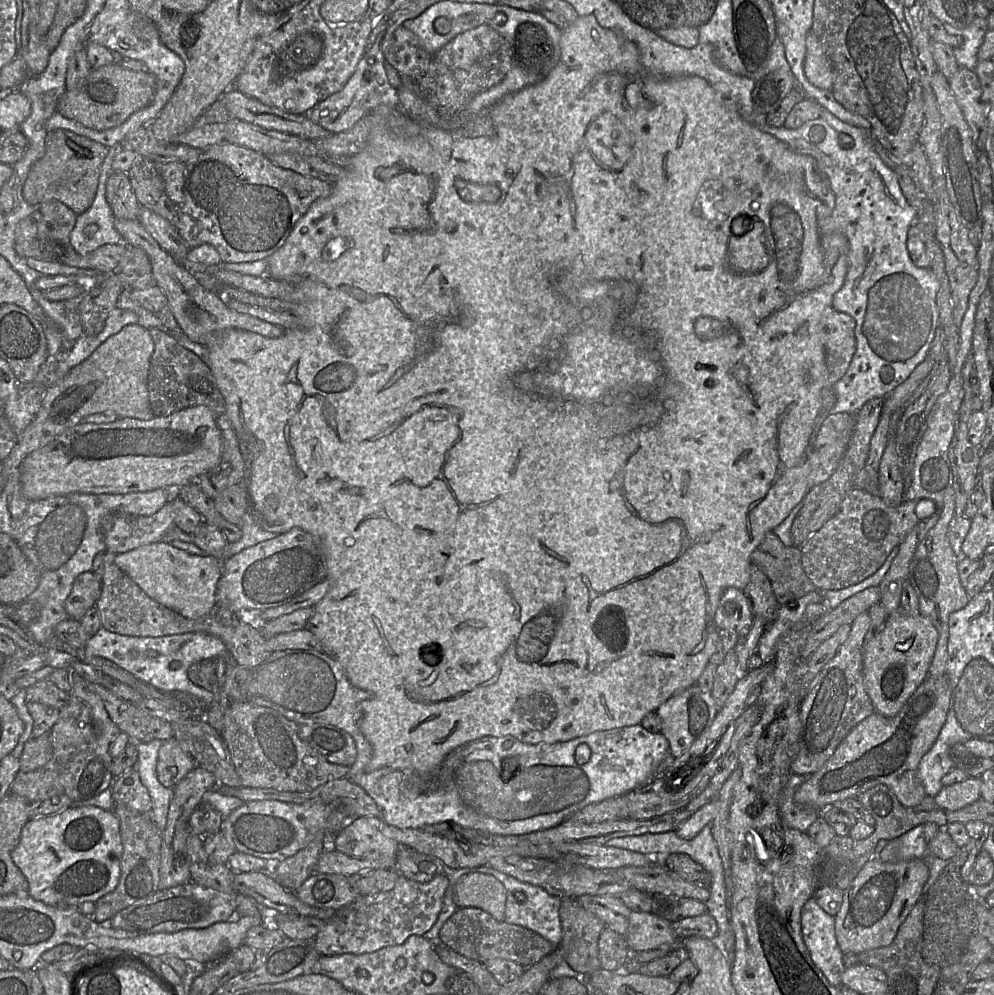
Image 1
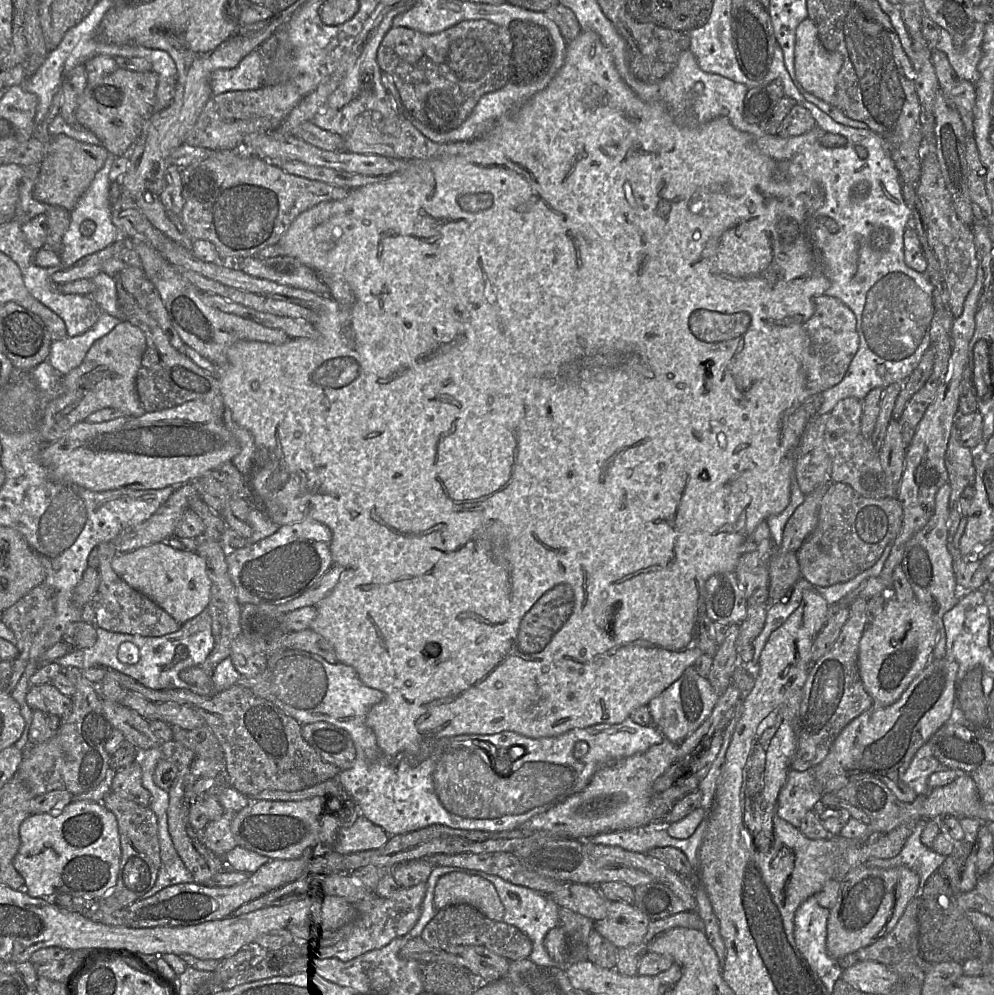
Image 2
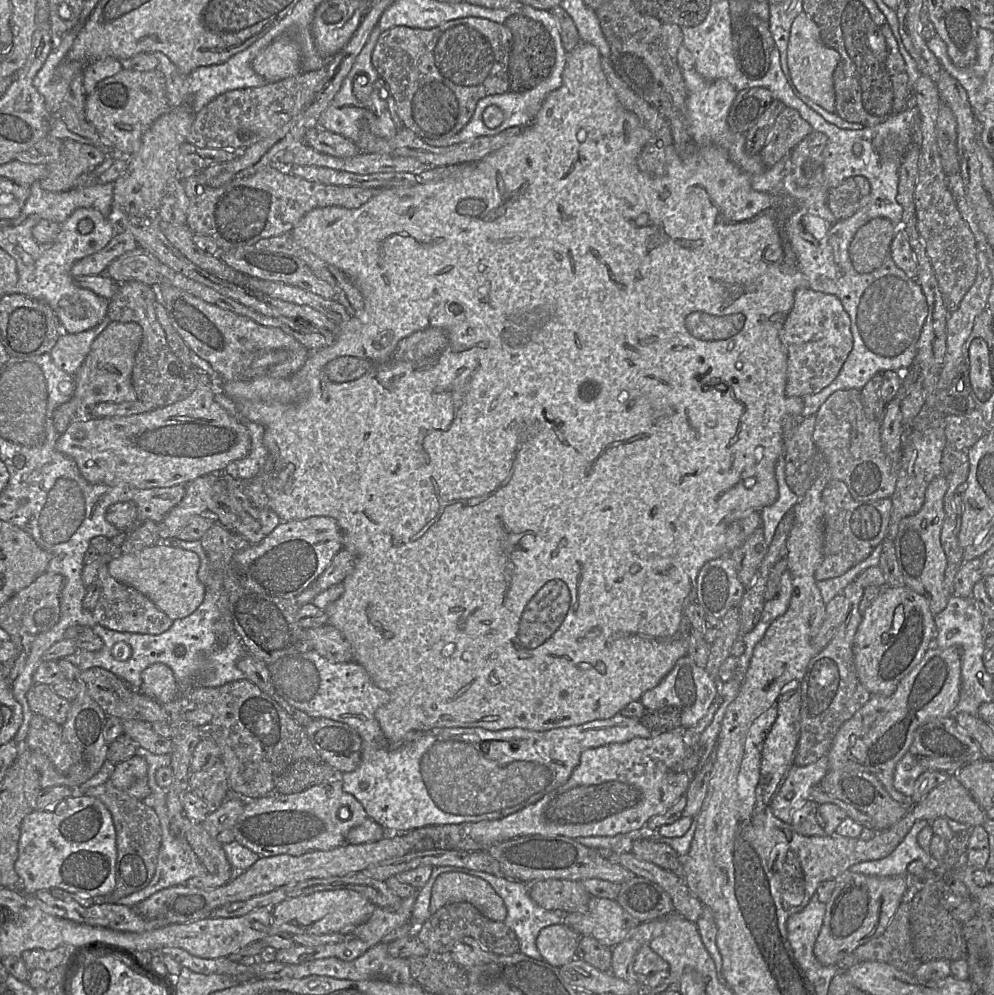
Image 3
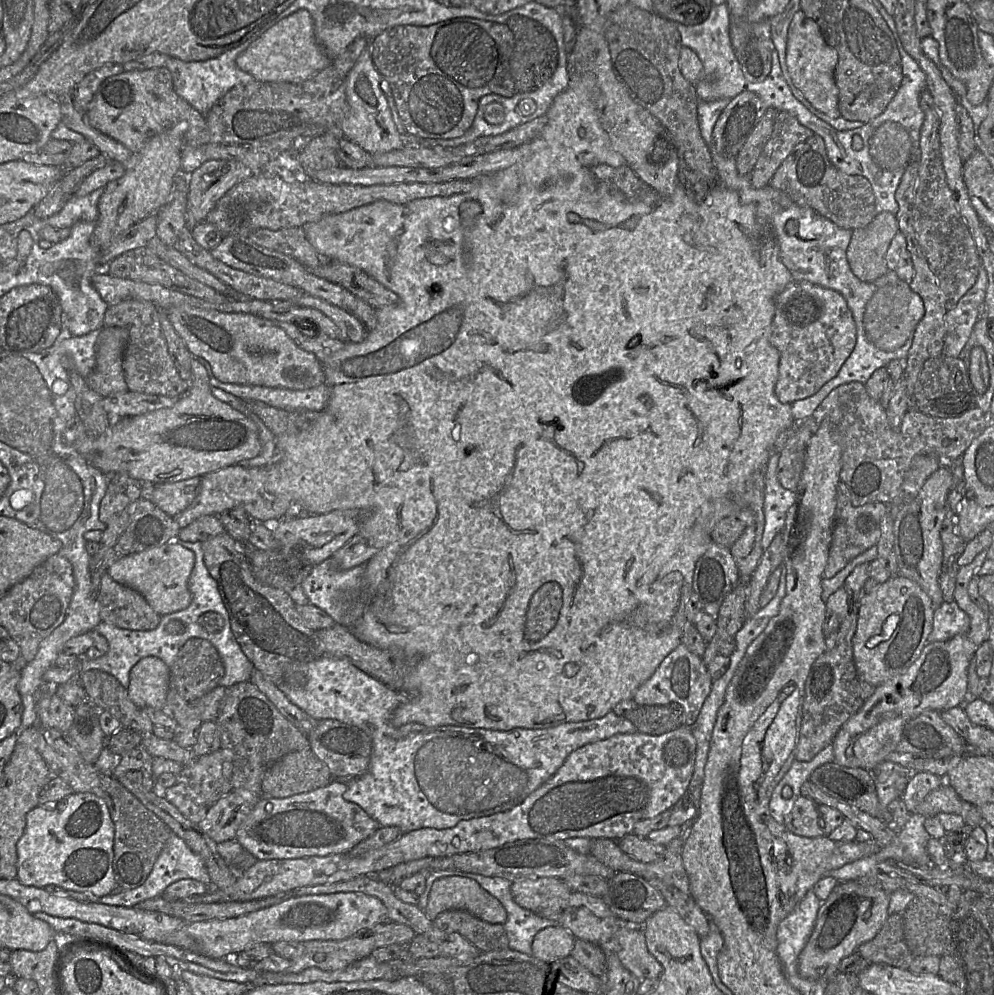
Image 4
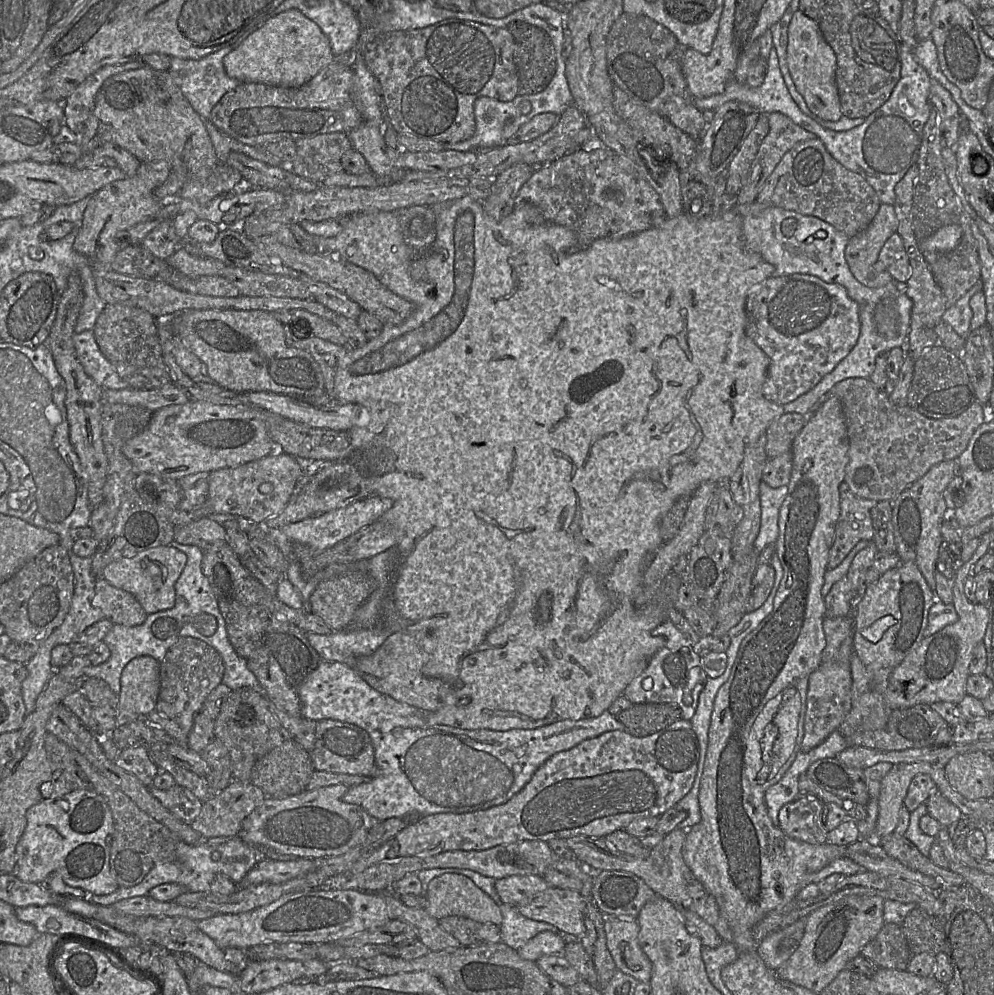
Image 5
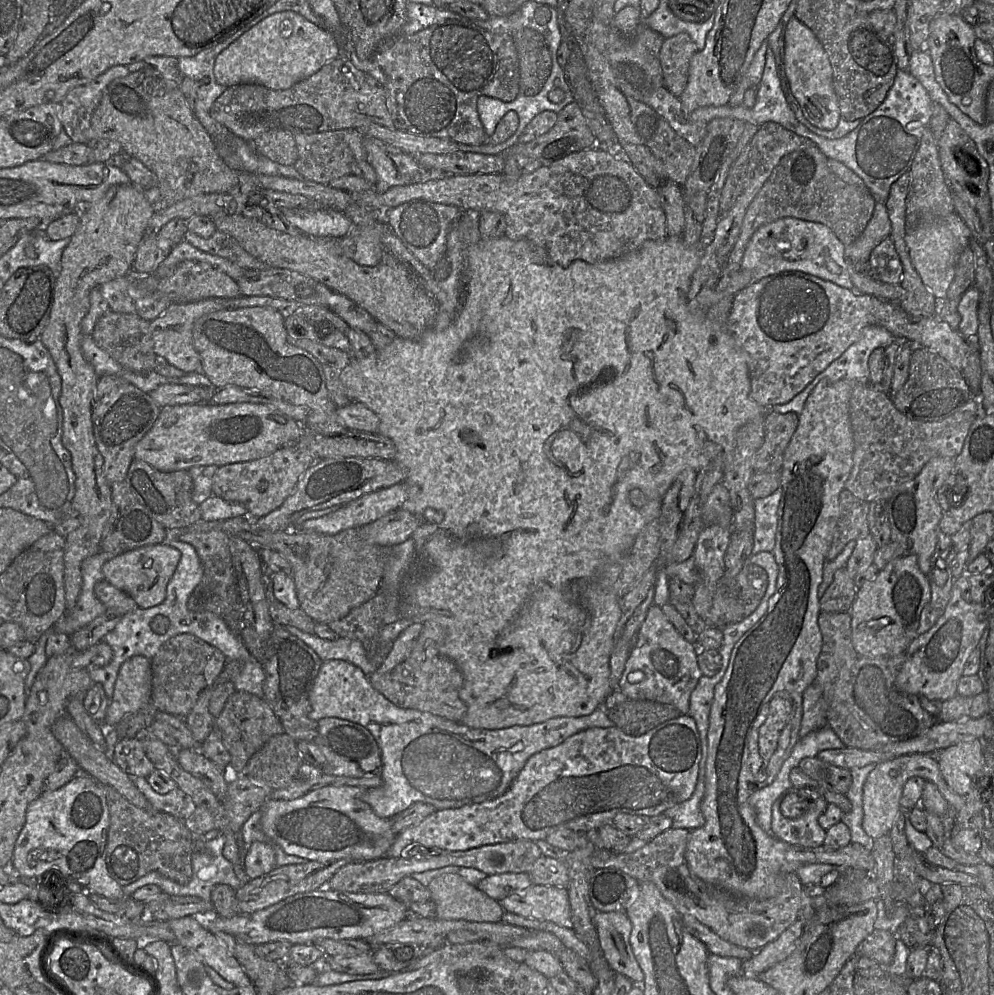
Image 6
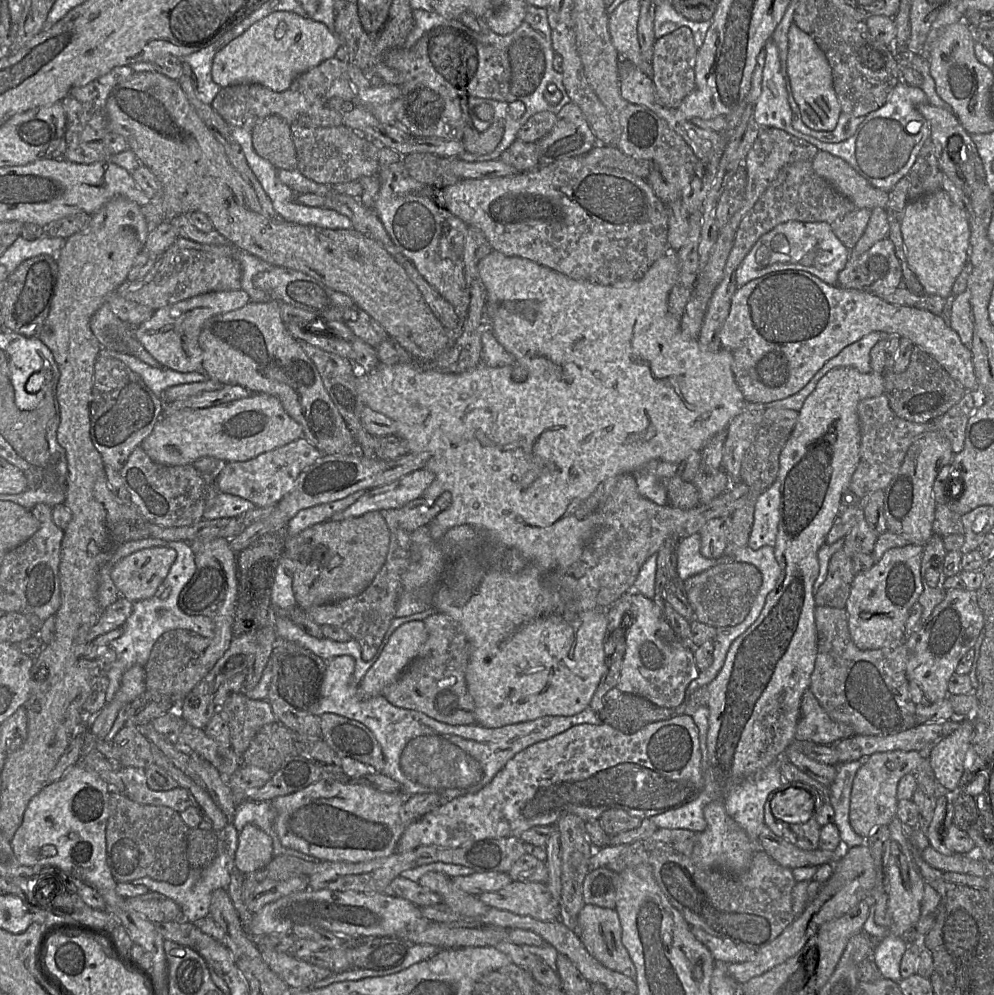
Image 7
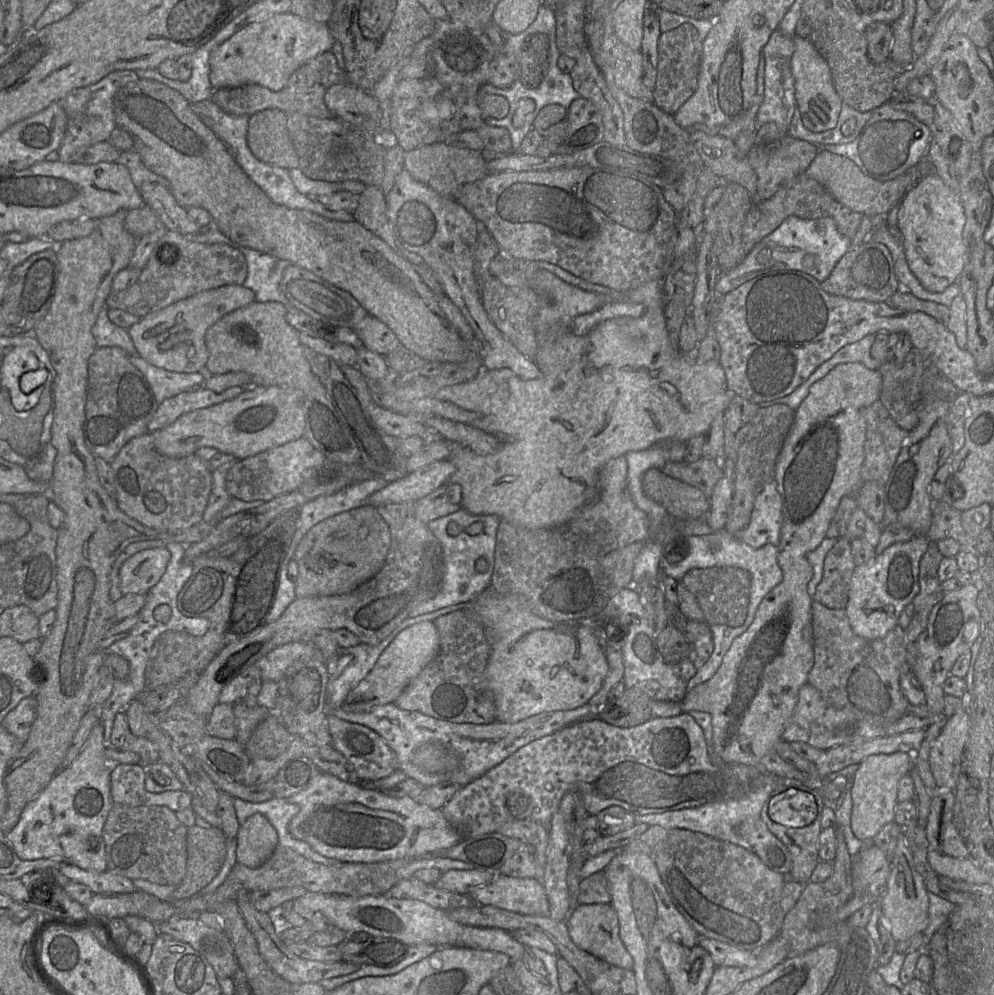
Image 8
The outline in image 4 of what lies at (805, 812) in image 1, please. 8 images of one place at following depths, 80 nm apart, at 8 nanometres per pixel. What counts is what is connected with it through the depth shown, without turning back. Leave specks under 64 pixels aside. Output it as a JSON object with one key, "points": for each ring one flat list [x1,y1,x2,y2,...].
{"points":[[833,744,822,749,809,761,794,760,791,768,772,791,769,809,772,817,783,823,785,815,801,796,802,784,810,779,812,772,823,764,834,761]]}

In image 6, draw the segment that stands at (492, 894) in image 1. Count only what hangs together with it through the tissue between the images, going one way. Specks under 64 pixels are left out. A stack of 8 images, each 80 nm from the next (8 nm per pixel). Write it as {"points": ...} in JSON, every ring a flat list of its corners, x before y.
{"points":[[457,874,433,878,427,886,436,904,436,918,475,922,501,922,504,909,499,901,489,897]]}

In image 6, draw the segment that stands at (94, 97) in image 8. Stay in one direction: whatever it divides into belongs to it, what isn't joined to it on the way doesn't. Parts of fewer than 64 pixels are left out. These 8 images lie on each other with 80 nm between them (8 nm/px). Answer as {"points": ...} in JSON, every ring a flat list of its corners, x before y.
{"points":[[126,65,109,68,91,82,71,89,61,102,60,120,63,130,73,143,90,142,91,117,105,88,115,79,131,73]]}

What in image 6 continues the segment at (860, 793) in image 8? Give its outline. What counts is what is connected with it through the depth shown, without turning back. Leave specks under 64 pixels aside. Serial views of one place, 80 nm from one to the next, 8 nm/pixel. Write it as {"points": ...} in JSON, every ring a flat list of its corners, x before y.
{"points":[[914,753,880,762,869,773,863,785,862,827,871,838,876,839,890,833,897,816,904,811,900,804,903,787,908,779,915,776,934,783,956,812,965,805,965,797,955,793,946,783,934,755]]}

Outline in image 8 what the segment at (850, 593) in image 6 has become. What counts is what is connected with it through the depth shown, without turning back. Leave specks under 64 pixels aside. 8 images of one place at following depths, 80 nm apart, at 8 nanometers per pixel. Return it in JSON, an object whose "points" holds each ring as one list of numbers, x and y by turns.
{"points":[[845,536,838,537,825,557,823,577,812,596,813,600,828,608,845,609,855,567,851,540]]}

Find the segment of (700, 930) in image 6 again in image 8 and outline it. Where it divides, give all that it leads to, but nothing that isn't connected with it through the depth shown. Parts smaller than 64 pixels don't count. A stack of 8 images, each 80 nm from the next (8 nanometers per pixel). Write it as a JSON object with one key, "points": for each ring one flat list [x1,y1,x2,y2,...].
{"points":[[698,934,698,944,705,949,716,967,743,967,755,963,755,953]]}

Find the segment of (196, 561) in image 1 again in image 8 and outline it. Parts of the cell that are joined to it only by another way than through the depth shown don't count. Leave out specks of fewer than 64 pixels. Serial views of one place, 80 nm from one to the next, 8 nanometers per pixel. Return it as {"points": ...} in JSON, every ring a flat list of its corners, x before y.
{"points":[[166,547,138,551,120,567,120,590,126,594,145,594,164,575,171,553]]}

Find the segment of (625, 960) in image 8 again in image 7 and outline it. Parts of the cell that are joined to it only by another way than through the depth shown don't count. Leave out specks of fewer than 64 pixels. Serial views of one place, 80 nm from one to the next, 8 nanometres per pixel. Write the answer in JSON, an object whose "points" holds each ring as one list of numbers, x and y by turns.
{"points":[[585,904,578,914,578,937,588,953,605,967,632,979,635,966,621,941,621,924,615,909]]}

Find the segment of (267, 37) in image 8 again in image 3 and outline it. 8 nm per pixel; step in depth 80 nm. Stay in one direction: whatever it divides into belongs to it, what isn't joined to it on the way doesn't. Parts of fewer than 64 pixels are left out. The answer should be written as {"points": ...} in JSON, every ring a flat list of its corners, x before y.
{"points":[[279,37,254,58,252,68,268,82,296,76,302,72,300,46,293,37]]}

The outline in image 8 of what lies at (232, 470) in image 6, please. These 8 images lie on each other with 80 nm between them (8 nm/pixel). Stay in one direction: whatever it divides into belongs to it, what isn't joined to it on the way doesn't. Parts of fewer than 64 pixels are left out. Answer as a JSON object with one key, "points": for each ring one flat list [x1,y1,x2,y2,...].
{"points":[[301,437,254,456,236,460,226,475,226,489,231,497,243,501,268,502,280,495,297,490,305,476,325,461,324,455,306,438]]}

